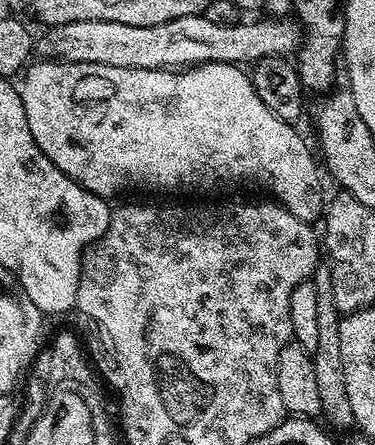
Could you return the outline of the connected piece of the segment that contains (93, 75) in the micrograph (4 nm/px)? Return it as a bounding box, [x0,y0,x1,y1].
[18,60,324,224]

